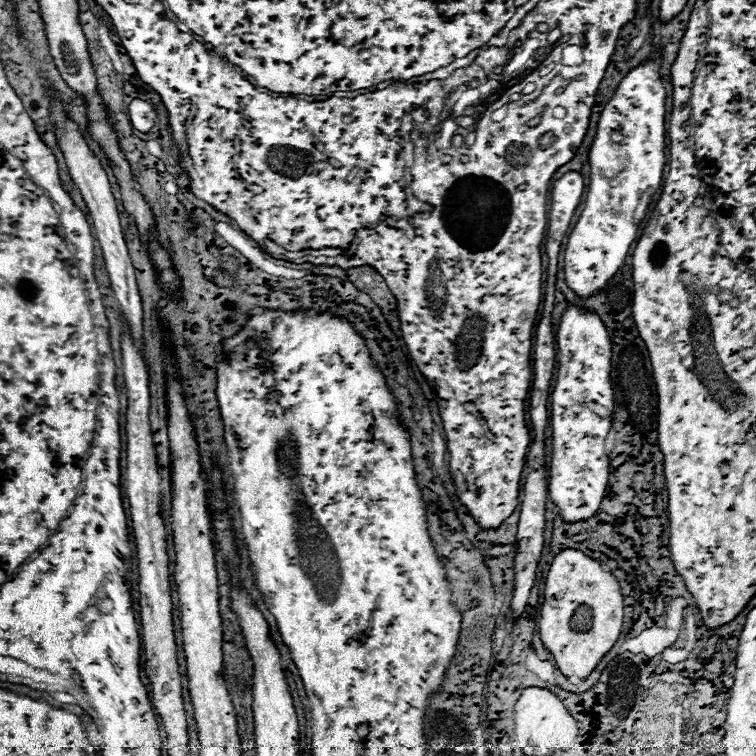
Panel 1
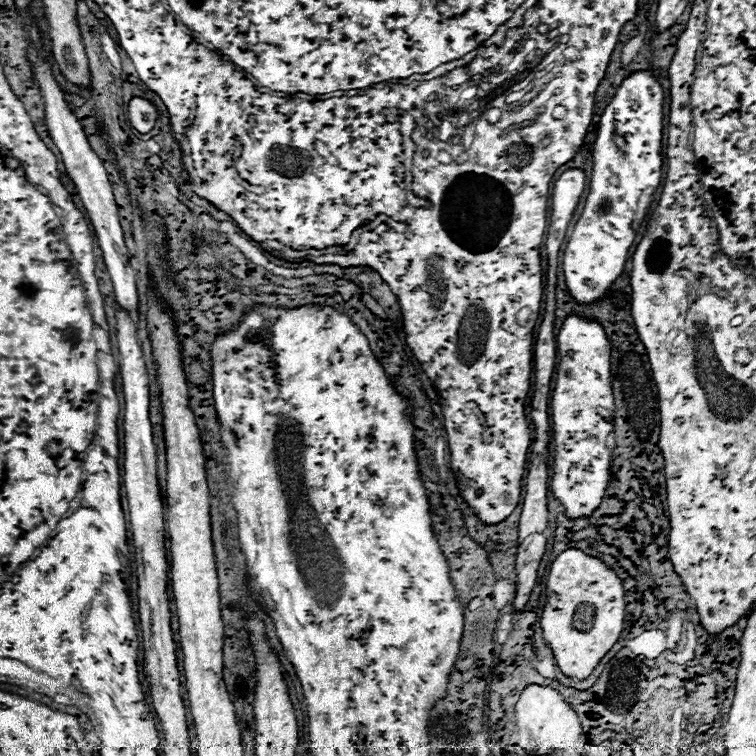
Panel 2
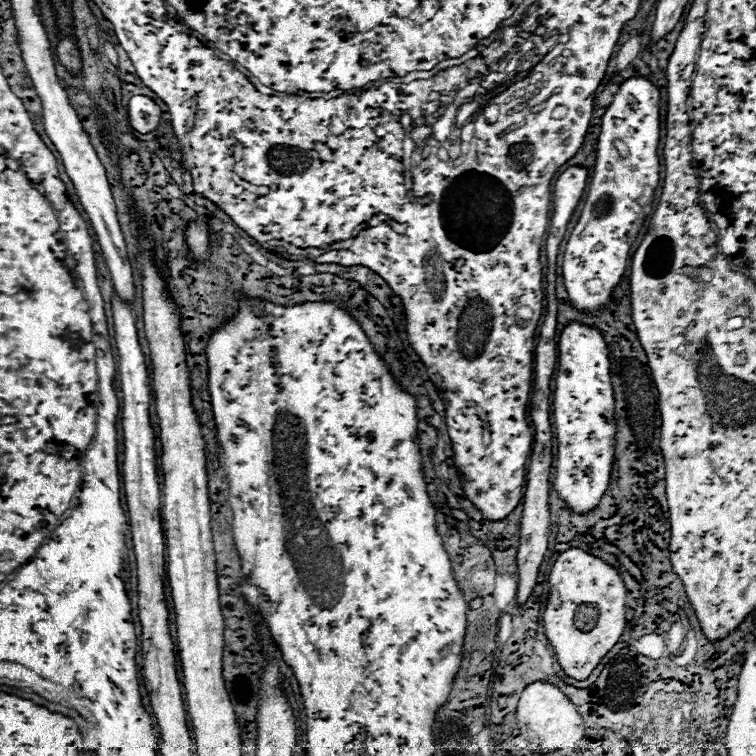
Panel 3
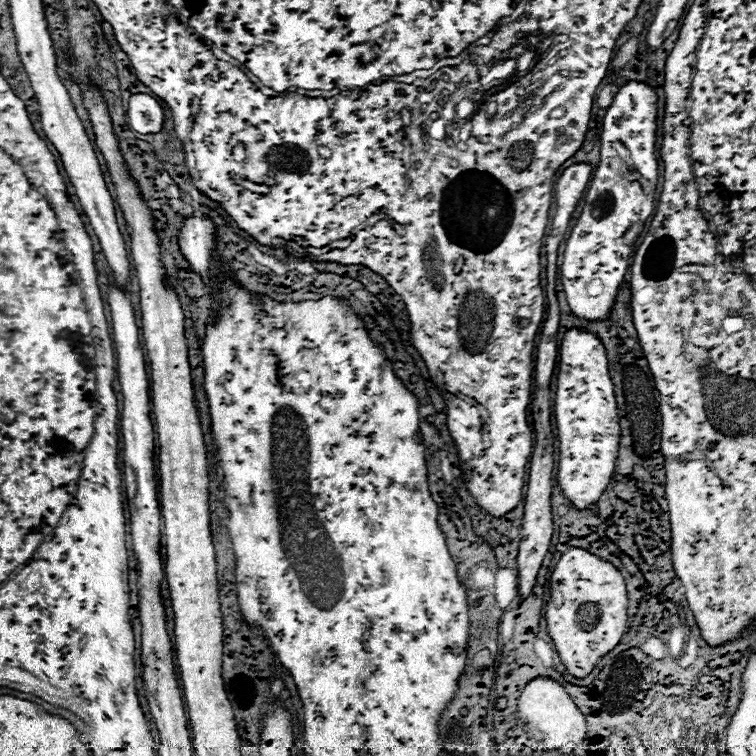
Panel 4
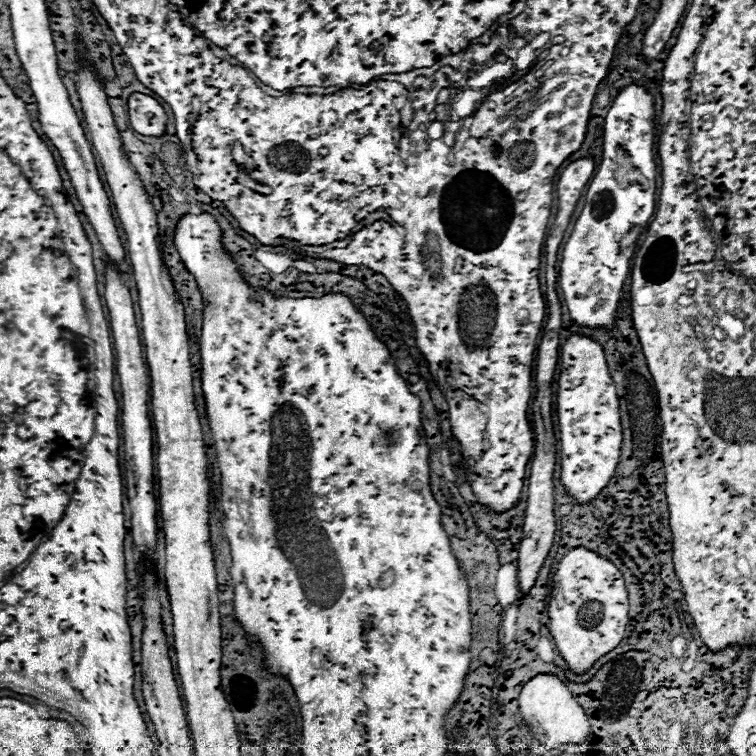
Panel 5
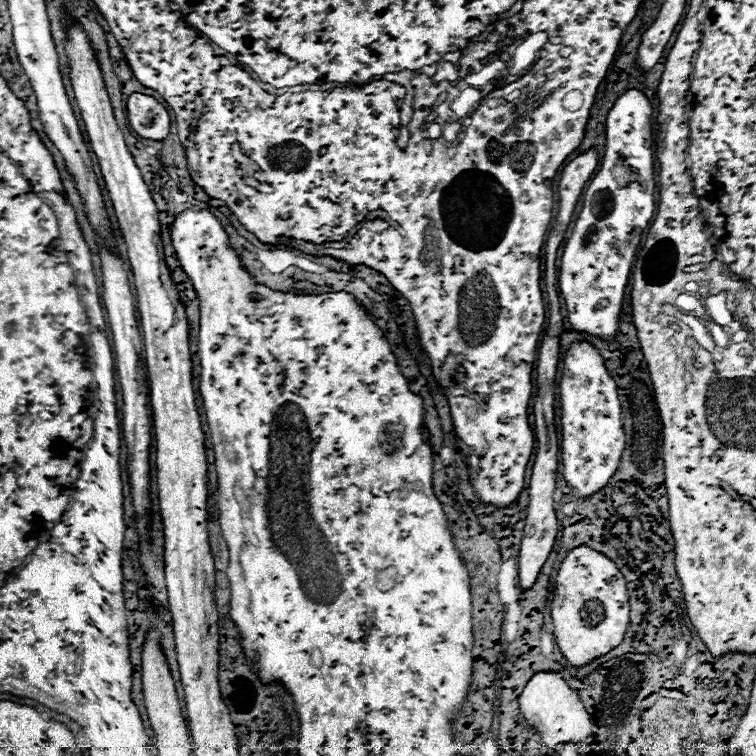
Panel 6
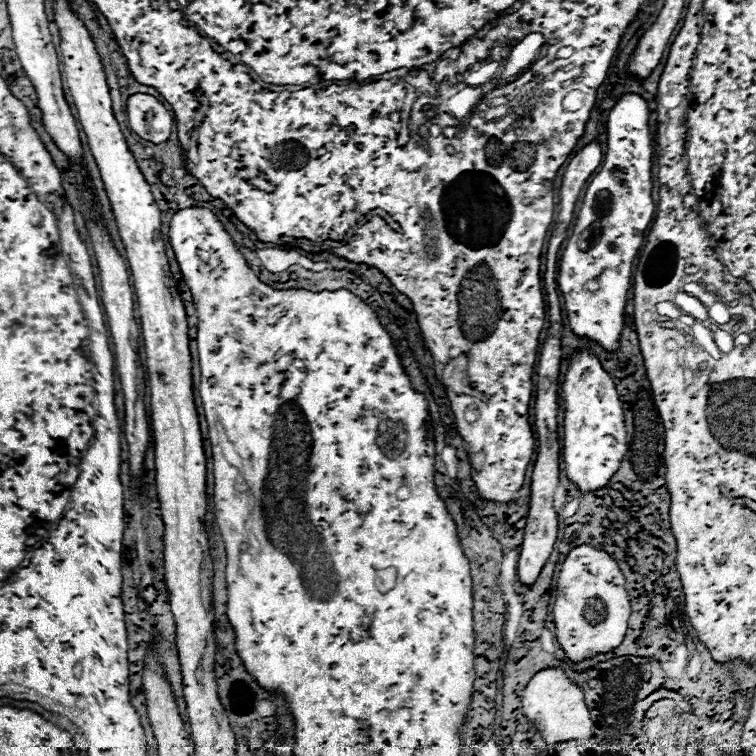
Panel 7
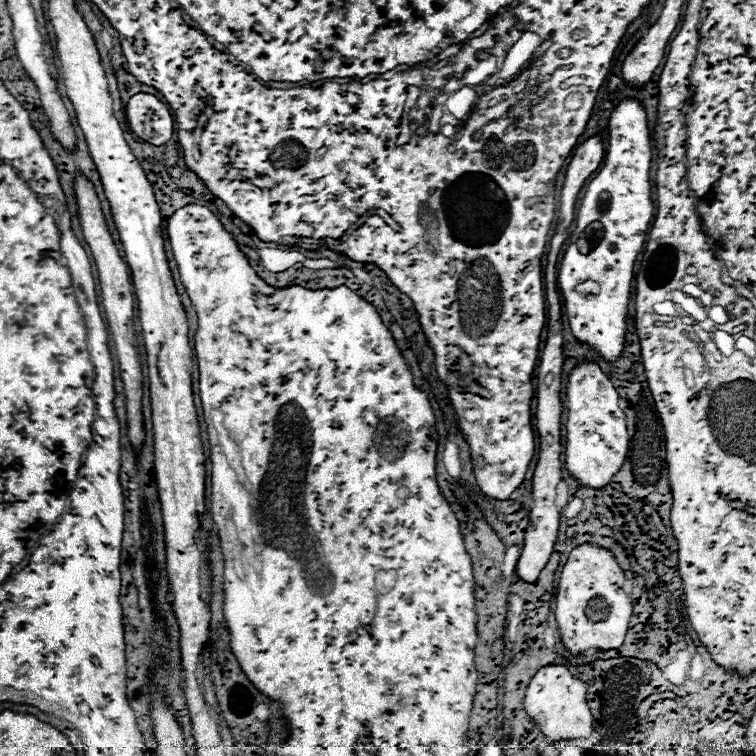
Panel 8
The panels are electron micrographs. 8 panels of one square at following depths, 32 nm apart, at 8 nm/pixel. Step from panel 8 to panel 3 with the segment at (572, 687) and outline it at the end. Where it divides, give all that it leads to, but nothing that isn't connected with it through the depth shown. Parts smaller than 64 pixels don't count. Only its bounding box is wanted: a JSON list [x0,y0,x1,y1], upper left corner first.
[516,682,584,754]

